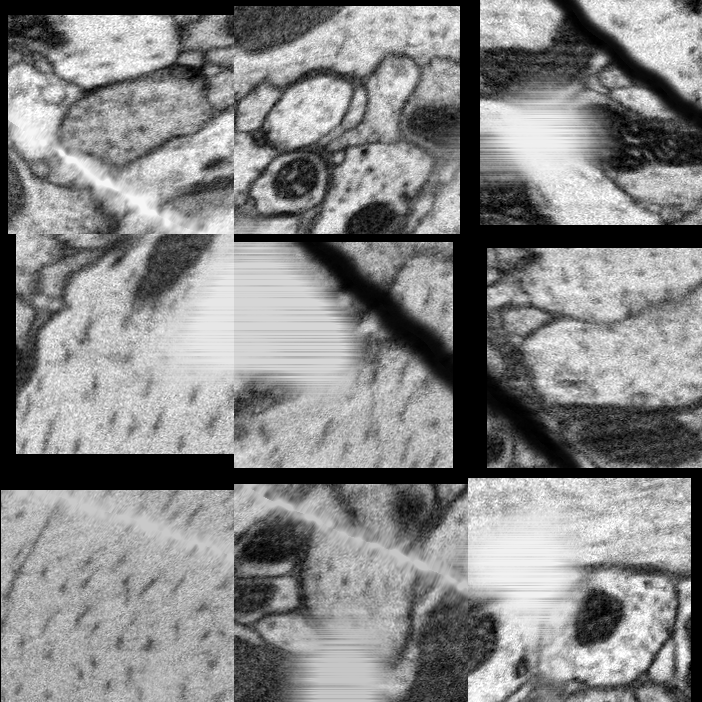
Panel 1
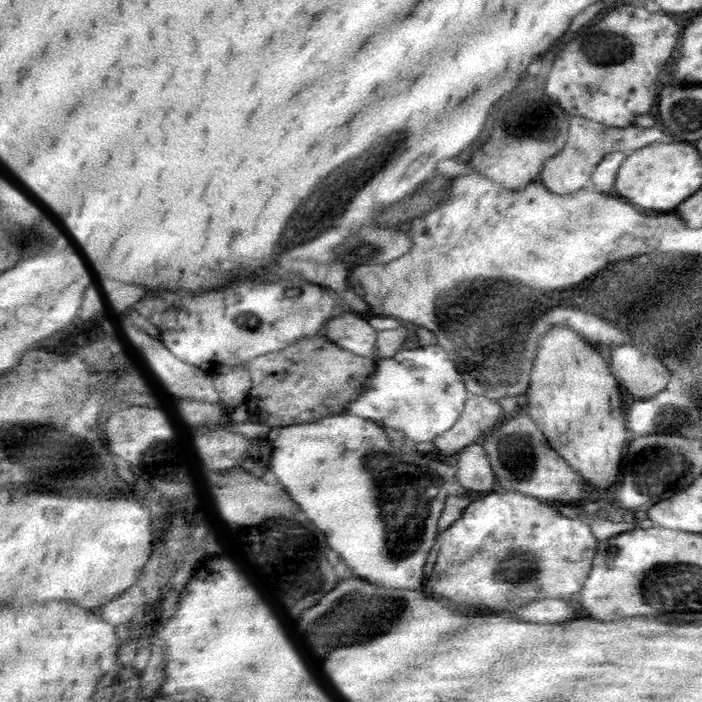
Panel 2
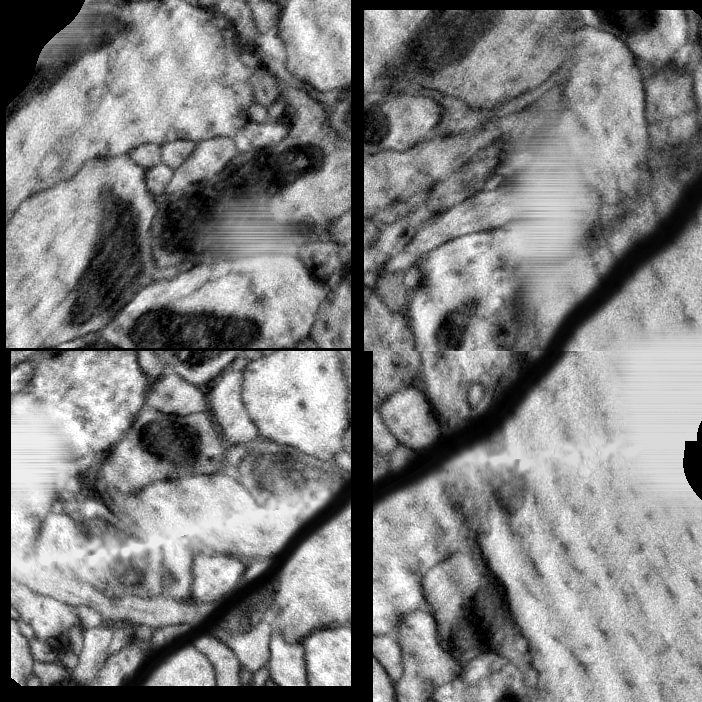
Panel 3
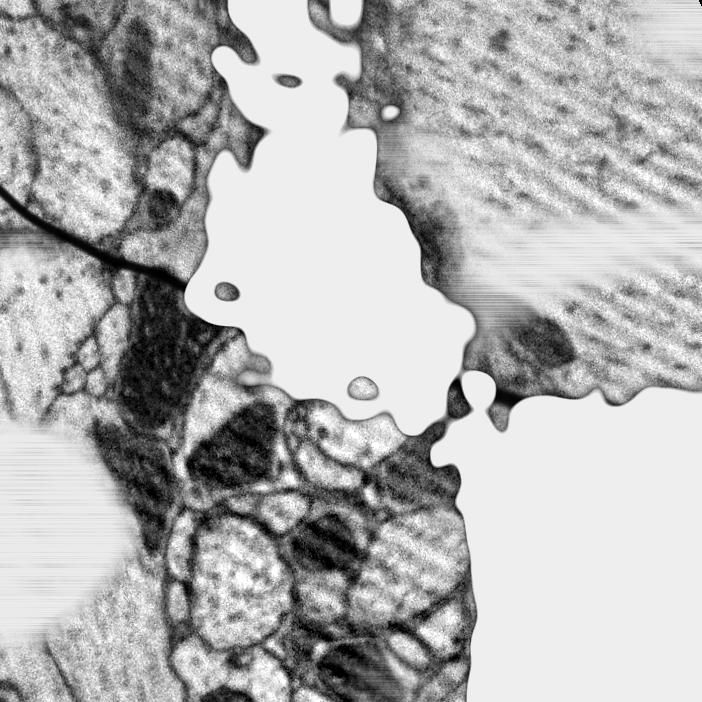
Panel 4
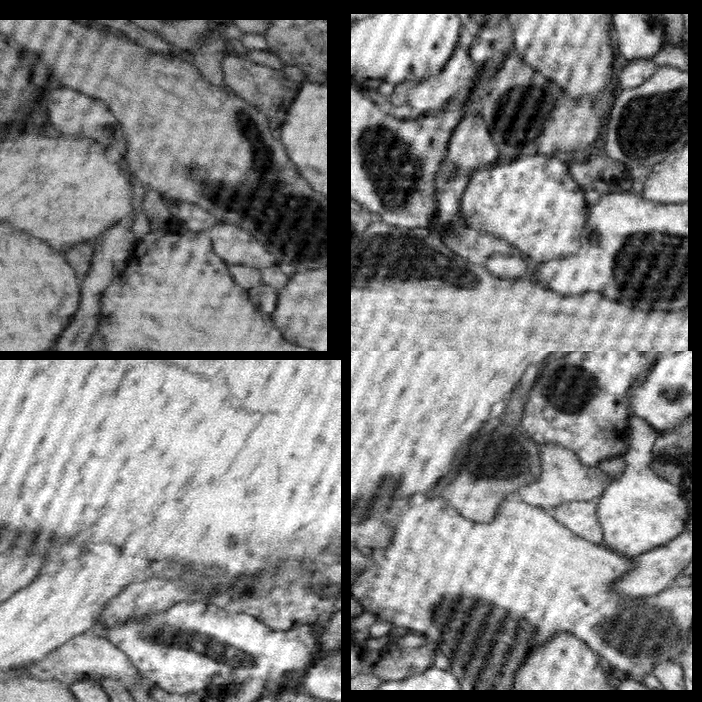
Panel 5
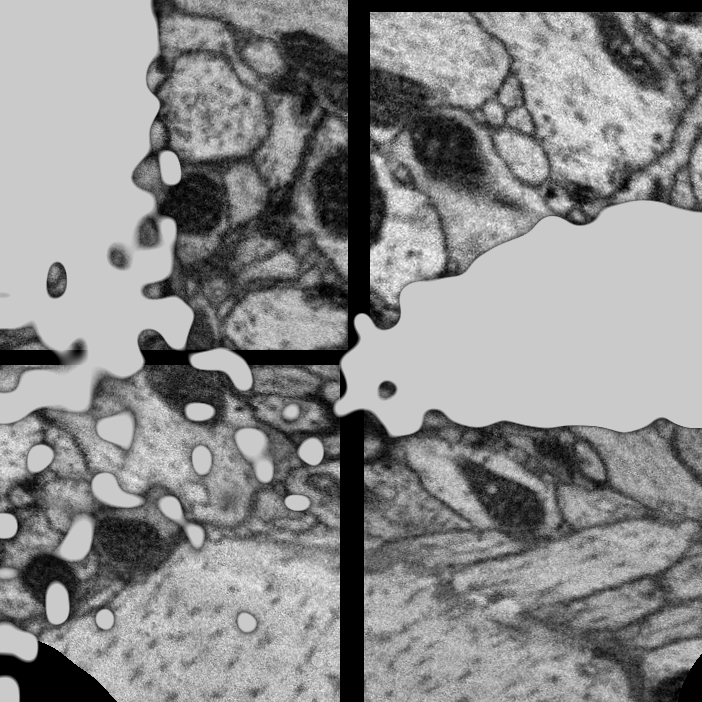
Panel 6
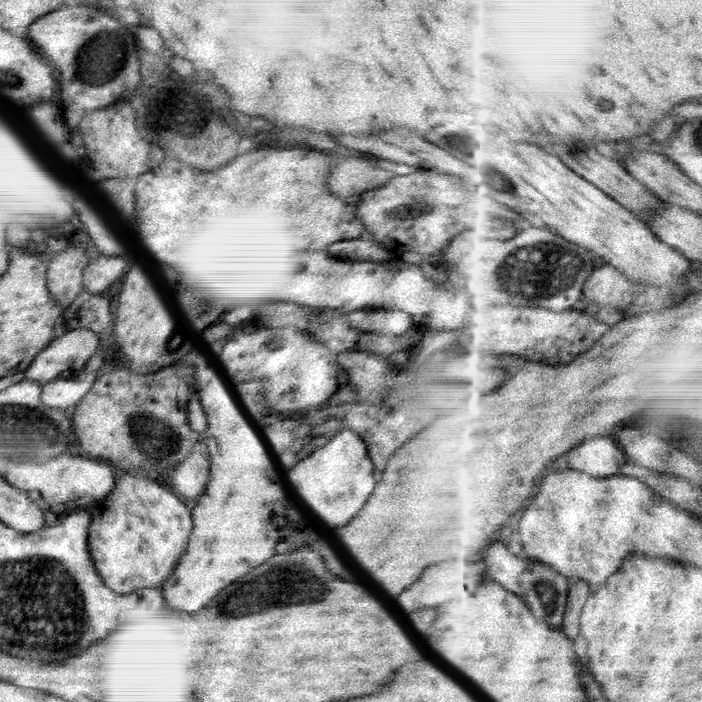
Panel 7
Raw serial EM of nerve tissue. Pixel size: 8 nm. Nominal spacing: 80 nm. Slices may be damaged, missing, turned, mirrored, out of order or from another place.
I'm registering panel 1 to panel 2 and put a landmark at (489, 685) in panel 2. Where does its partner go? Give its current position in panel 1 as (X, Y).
(610, 504)

